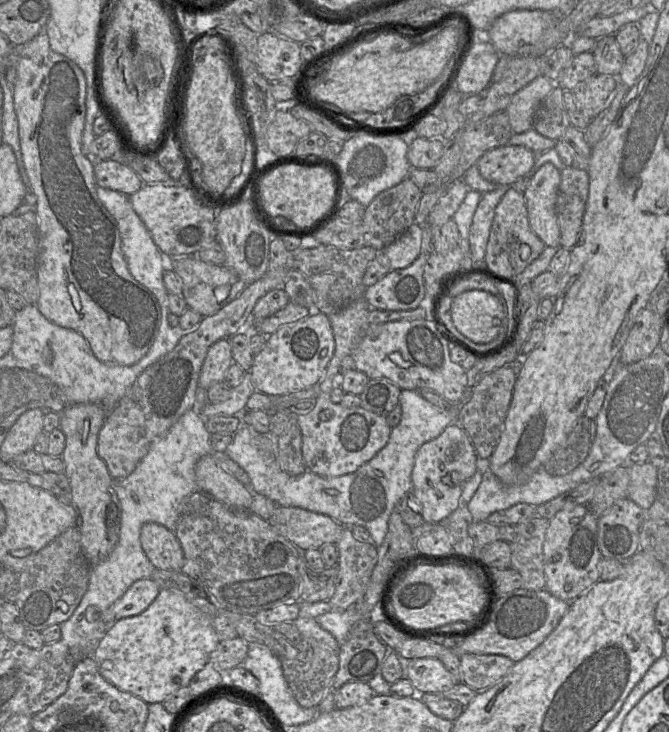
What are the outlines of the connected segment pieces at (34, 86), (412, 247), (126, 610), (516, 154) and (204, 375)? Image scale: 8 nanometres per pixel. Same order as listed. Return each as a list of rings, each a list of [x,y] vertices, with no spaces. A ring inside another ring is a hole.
[[[44,31],[22,46],[13,46],[13,51],[16,65],[13,96],[20,150],[37,198],[39,296],[35,305],[50,322],[80,333],[101,362],[133,365],[149,351],[158,334],[161,308],[155,295],[131,275],[122,252],[117,223],[97,196],[94,165],[82,153],[85,75],[72,60],[50,48]]]
[[[412,224],[383,250],[390,269],[403,269],[411,265],[419,256],[421,245],[422,228],[418,224]]]
[[[150,578],[135,581],[106,611],[107,631],[117,620],[142,613],[156,599],[159,592],[159,587]]]
[[[504,146],[484,153],[477,161],[481,176],[494,184],[510,186],[532,169],[536,154],[524,146]]]
[[[221,339],[210,346],[204,359],[198,387],[207,390],[212,385],[223,382],[225,373],[233,363],[229,339]]]

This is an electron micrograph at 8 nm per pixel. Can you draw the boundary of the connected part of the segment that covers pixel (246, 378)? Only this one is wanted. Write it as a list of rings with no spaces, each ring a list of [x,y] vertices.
[[[245,372],[238,385],[230,388],[228,396],[218,403],[207,403],[202,417],[204,419],[214,416],[235,416],[246,410],[246,403],[254,389],[251,376]]]

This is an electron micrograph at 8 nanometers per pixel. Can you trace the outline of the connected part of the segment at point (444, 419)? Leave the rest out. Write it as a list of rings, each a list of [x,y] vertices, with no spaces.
[[[401,390],[399,397],[402,416],[400,422],[392,428],[387,444],[368,462],[355,472],[335,477],[323,477],[306,470],[303,474],[292,476],[284,472],[278,464],[277,438],[272,434],[260,434],[247,425],[241,425],[233,434],[232,441],[224,453],[237,463],[249,476],[250,489],[277,504],[277,506],[299,507],[331,517],[343,526],[360,525],[370,533],[370,541],[380,546],[386,536],[388,521],[403,497],[412,490],[412,470],[415,456],[421,445],[438,437],[444,429],[455,422],[454,416],[444,413],[425,400],[417,390]]]

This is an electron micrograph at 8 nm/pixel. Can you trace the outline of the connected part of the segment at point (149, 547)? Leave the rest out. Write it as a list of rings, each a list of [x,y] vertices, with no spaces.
[[[145,523],[140,531],[140,543],[155,569],[181,571],[184,564],[181,545],[175,534],[165,526]]]

